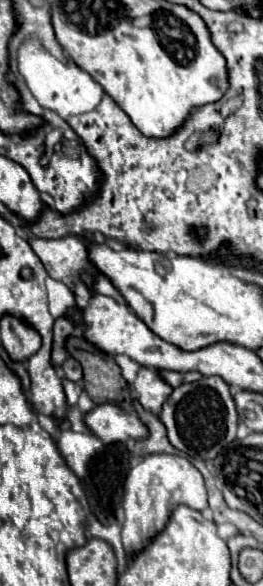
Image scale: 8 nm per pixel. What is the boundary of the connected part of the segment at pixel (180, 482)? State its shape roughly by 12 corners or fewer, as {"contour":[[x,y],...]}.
{"contour":[[147,454],[125,480],[127,556],[163,530],[177,504],[207,508],[201,472]]}

